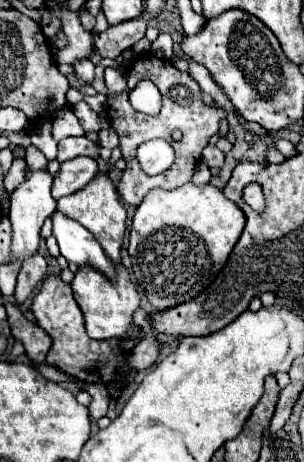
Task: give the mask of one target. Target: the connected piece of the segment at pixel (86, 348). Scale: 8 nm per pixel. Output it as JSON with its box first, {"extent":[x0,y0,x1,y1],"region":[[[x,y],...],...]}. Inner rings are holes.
{"extent":[31,275,135,385],"region":[[[49,275],[43,279],[39,293],[33,297],[31,313],[35,315],[37,325],[43,327],[53,341],[45,359],[47,365],[53,365],[85,383],[101,383],[101,385],[123,383],[125,385],[127,381],[135,377],[135,373],[127,369],[127,355],[117,349],[119,339],[107,339],[107,341],[89,339],[83,327],[83,315],[79,311],[77,301],[73,299],[71,287],[65,285],[59,277]]]}

